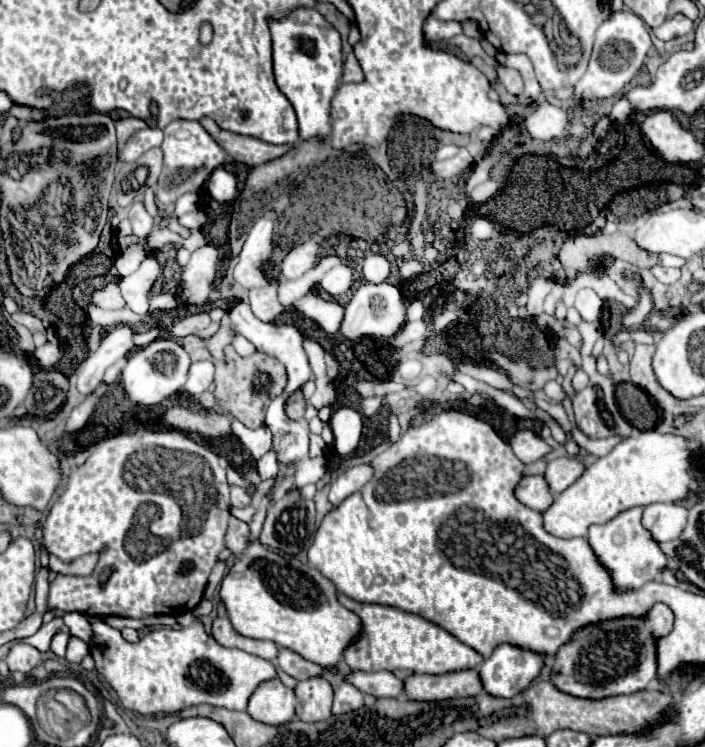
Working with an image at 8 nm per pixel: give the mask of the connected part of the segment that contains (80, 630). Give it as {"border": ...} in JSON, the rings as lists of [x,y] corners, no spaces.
{"border":[[[64,613],[62,615],[62,621],[66,627],[70,627],[70,633],[80,637],[82,641],[86,641],[88,645],[92,643],[92,637],[94,637],[94,631],[92,631],[92,623],[88,621],[88,617],[84,613]]]}

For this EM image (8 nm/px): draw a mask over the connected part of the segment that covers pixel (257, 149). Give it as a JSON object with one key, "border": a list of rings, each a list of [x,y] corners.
{"border":[[[200,119],[200,123],[216,139],[216,143],[222,149],[226,149],[228,155],[232,155],[236,161],[240,161],[248,167],[258,167],[262,163],[274,161],[292,149],[292,145],[270,145],[256,137],[224,131],[212,119]]]}

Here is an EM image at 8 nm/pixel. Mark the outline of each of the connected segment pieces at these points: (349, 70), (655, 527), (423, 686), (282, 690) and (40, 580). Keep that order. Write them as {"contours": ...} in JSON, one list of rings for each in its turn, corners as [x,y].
{"contours":[[[[348,55],[346,61],[344,61],[344,73],[342,73],[342,81],[348,83],[348,81],[362,81],[362,69],[356,61],[354,55]]],[[[652,503],[644,507],[642,525],[652,533],[656,541],[678,539],[686,525],[688,511],[676,503]]],[[[456,671],[446,675],[410,675],[404,693],[412,701],[442,701],[452,697],[474,697],[482,691],[478,671]]],[[[278,677],[262,681],[248,701],[248,713],[268,725],[282,725],[294,719],[296,697],[290,687],[286,687]]],[[[38,569],[38,575],[36,575],[36,611],[46,611],[46,605],[48,605],[48,573],[44,569]]]]}

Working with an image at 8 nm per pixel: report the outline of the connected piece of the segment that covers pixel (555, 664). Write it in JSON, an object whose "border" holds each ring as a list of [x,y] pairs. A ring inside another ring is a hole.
{"border":[[[656,603],[650,619],[612,619],[610,623],[596,623],[594,627],[578,631],[570,643],[560,647],[552,661],[552,683],[568,695],[588,699],[628,695],[646,689],[656,679],[654,635],[668,635],[672,621],[672,611]]]}

